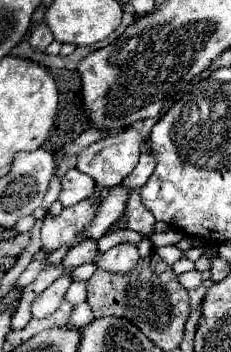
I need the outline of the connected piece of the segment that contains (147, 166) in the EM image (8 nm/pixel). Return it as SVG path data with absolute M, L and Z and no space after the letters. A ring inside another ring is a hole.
M143 150L143 154L141 154L137 166L133 168L131 176L123 178L121 184L123 184L123 186L129 190L129 194L131 194L133 190L141 188L141 186L149 180L149 176L151 176L153 170L155 170L155 158L151 156L151 152L145 152L145 150Z

